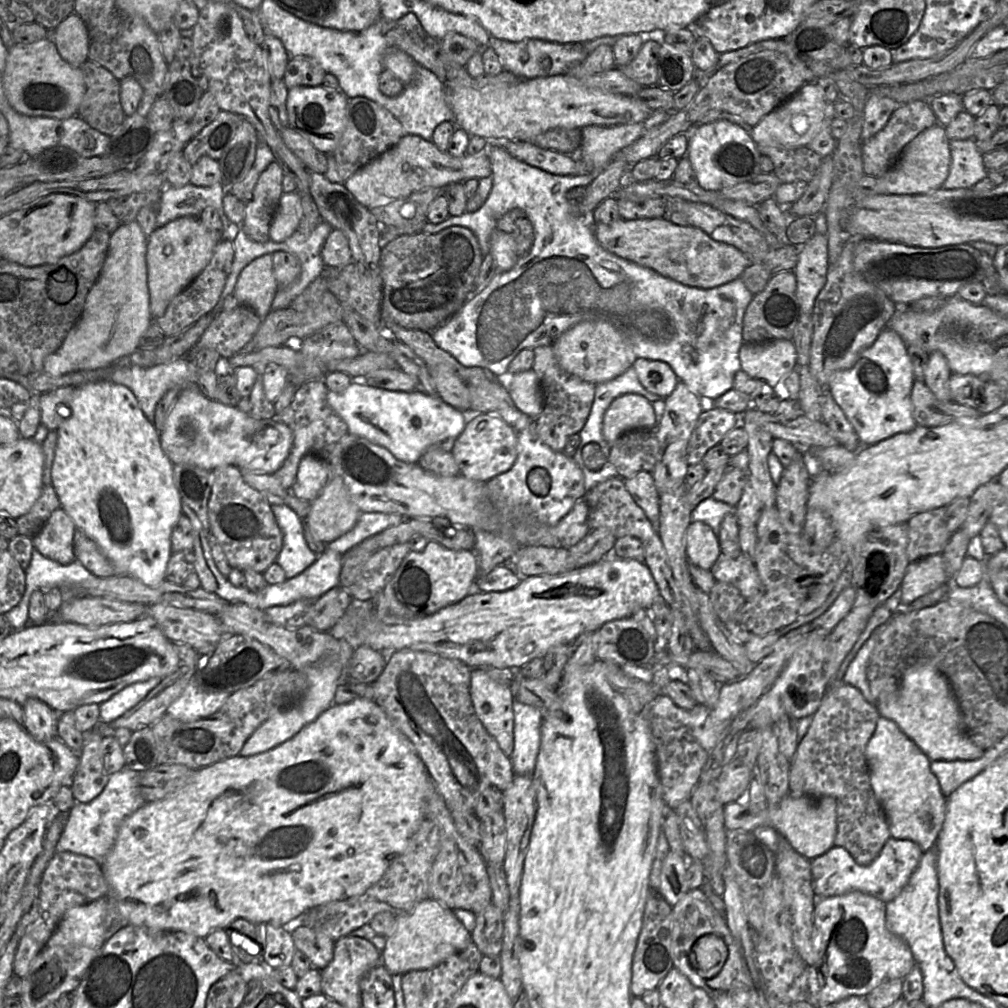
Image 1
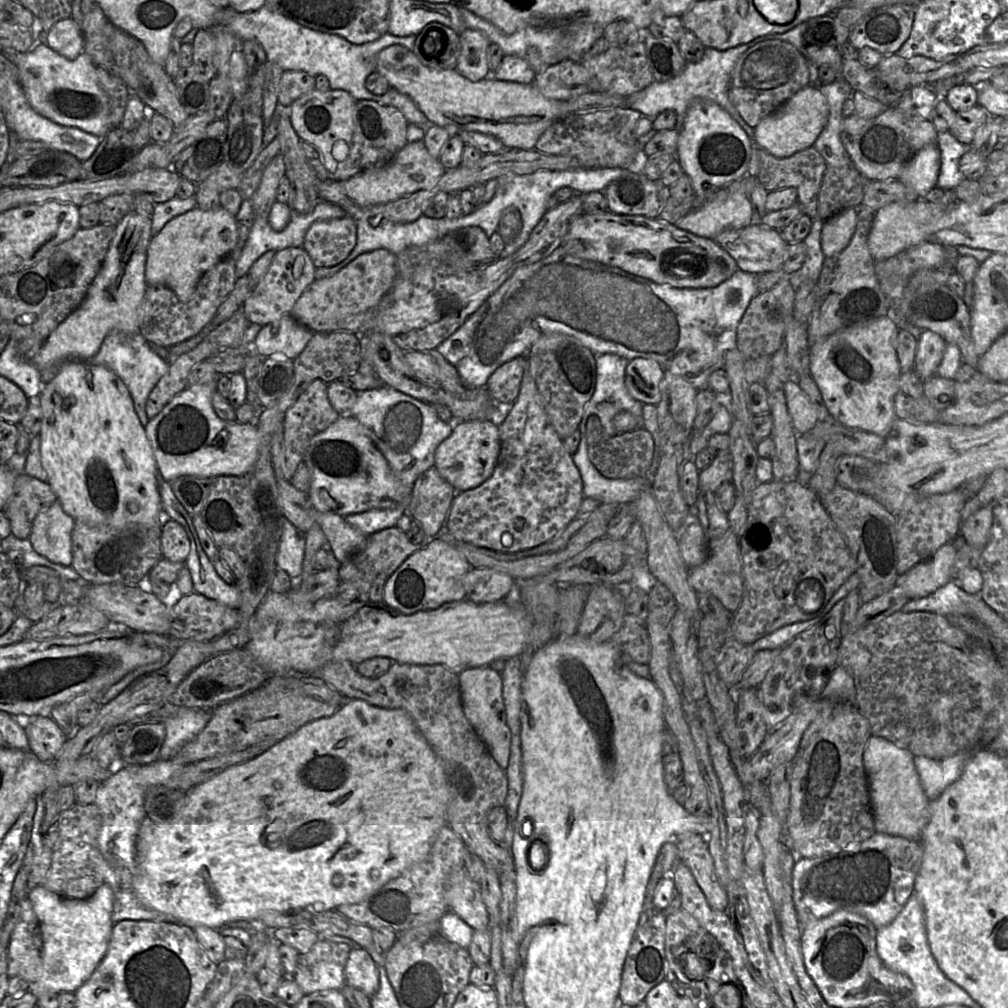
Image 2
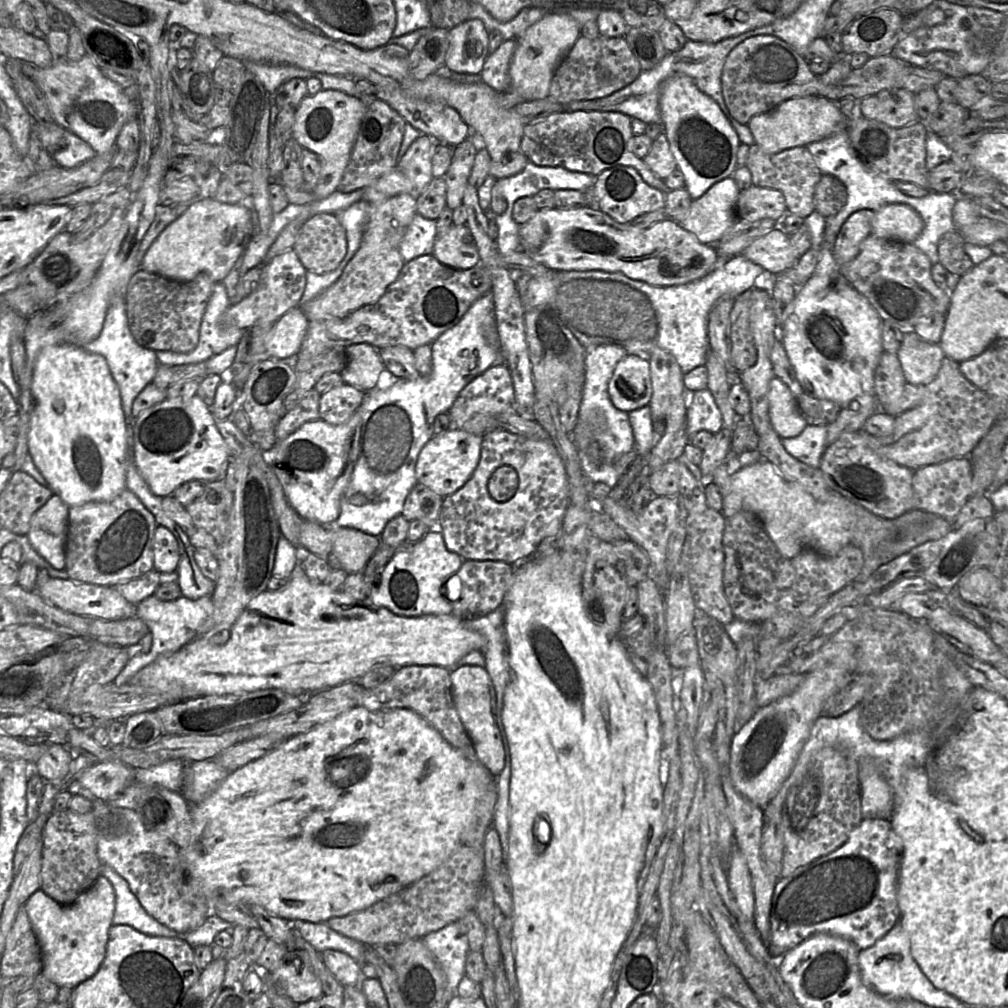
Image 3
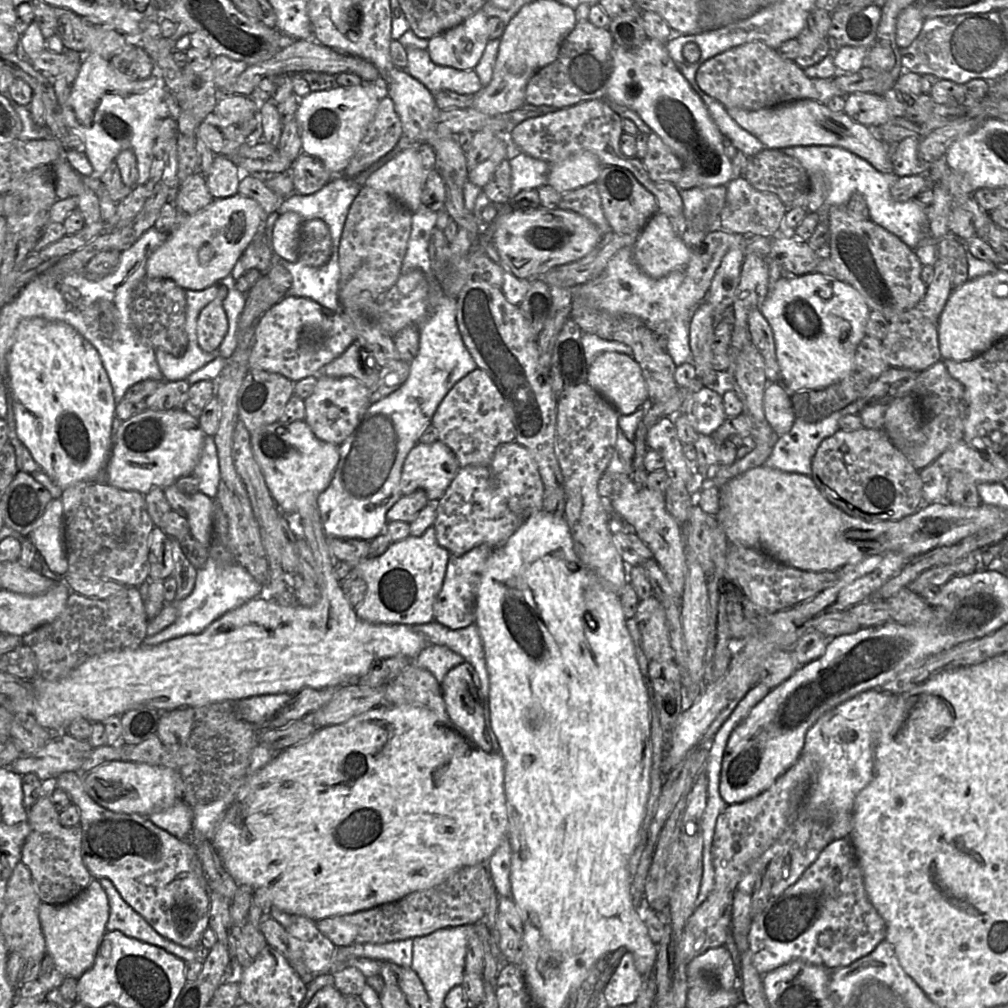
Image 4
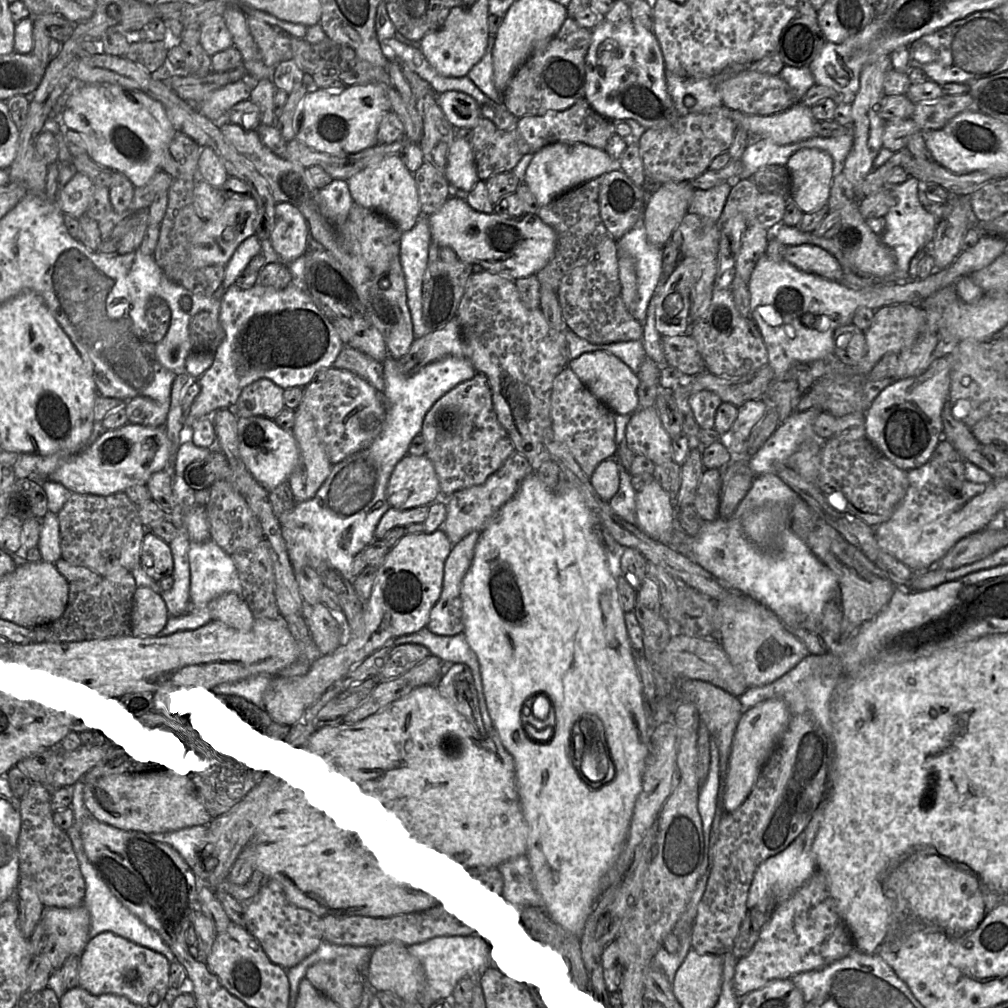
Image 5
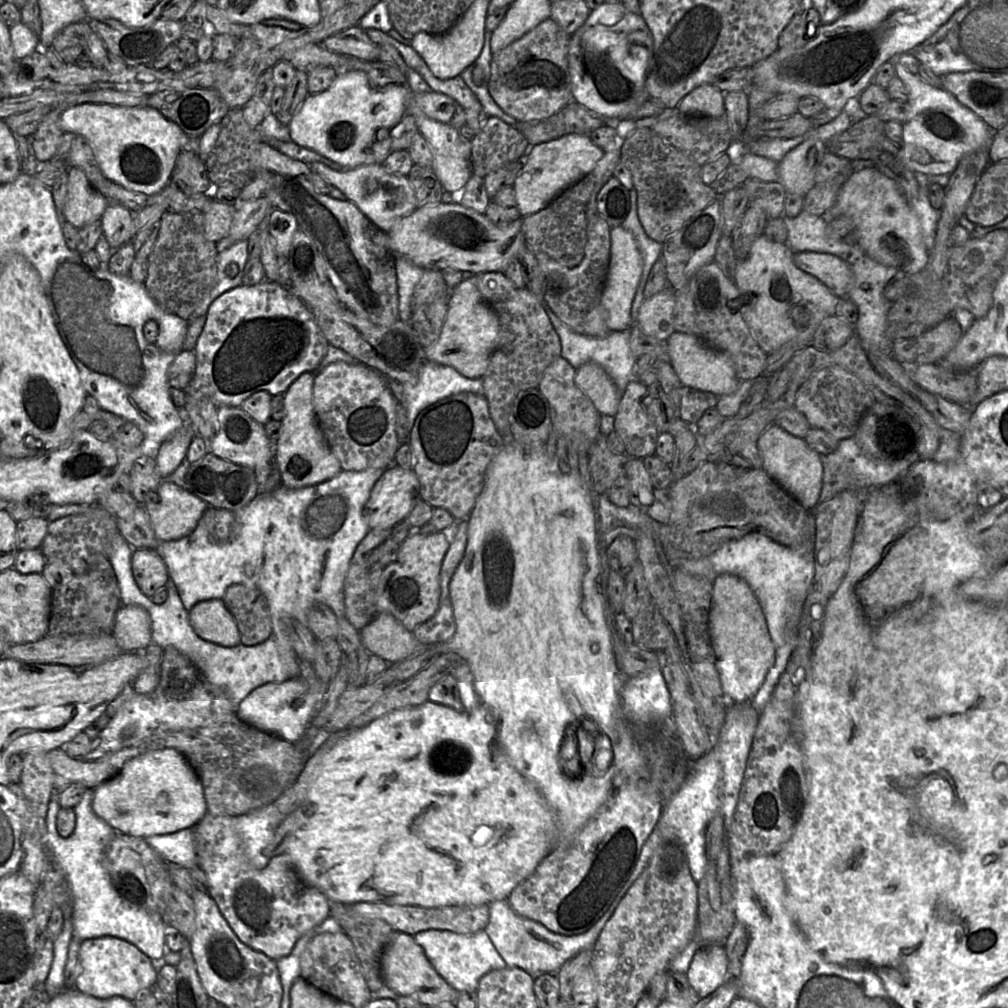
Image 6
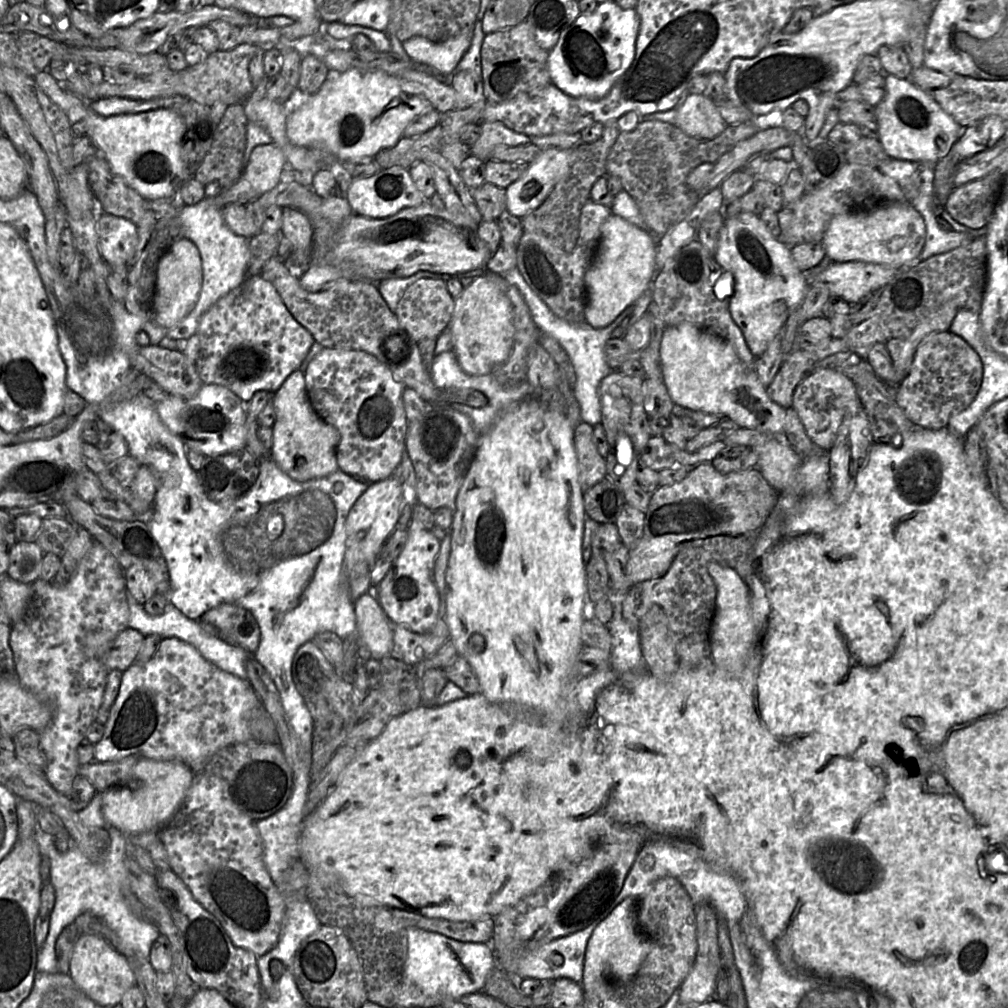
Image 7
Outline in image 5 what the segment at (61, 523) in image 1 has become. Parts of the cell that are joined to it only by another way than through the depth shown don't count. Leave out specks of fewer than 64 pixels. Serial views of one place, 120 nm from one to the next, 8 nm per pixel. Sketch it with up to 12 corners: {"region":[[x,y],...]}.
{"region":[[58,514],[40,521],[36,550],[39,561],[61,558]]}

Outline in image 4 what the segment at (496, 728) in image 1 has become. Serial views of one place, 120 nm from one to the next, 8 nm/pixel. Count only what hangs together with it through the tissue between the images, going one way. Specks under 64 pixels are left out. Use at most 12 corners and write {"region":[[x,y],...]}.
{"region":[[473,666],[441,688],[450,723],[475,747],[497,751]]}

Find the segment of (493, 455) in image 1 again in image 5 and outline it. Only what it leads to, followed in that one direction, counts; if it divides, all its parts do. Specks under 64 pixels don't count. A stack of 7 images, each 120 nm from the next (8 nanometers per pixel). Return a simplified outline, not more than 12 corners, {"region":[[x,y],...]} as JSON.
{"region":[[406,454],[386,488],[397,510],[429,506],[440,496],[434,466]]}

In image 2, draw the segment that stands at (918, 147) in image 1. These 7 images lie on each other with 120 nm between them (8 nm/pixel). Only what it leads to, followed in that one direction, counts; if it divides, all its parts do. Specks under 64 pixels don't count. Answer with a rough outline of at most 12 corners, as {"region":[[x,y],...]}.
{"region":[[927,145],[898,180],[918,198],[937,186],[940,151]]}

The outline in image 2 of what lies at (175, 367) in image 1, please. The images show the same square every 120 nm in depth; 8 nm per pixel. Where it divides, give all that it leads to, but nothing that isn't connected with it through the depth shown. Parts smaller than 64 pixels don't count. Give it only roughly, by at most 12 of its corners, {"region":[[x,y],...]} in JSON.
{"region":[[111,331],[87,361],[108,367],[131,394],[141,424],[170,363],[139,332]]}

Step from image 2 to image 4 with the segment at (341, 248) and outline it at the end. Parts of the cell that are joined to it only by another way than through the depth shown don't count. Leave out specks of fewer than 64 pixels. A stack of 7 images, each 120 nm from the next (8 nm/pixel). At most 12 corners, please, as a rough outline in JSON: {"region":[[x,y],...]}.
{"region":[[322,219],[304,222],[299,259],[321,267],[332,256],[332,239]]}

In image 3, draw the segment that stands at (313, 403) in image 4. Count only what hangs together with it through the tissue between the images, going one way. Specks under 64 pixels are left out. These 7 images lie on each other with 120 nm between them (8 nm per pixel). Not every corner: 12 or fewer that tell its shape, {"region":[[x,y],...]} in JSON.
{"region":[[341,384],[321,394],[320,419],[347,422],[365,392]]}

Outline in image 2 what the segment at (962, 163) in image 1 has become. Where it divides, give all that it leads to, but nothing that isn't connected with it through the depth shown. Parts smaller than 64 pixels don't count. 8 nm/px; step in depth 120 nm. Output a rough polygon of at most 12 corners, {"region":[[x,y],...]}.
{"region":[[939,132],[937,186],[950,192],[965,180],[959,161],[969,145]]}

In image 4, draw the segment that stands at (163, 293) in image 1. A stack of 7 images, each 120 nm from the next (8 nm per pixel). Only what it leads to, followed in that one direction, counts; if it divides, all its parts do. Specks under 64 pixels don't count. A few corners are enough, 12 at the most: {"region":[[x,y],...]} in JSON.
{"region":[[240,194],[186,215],[147,277],[203,290],[231,274],[266,213]]}

